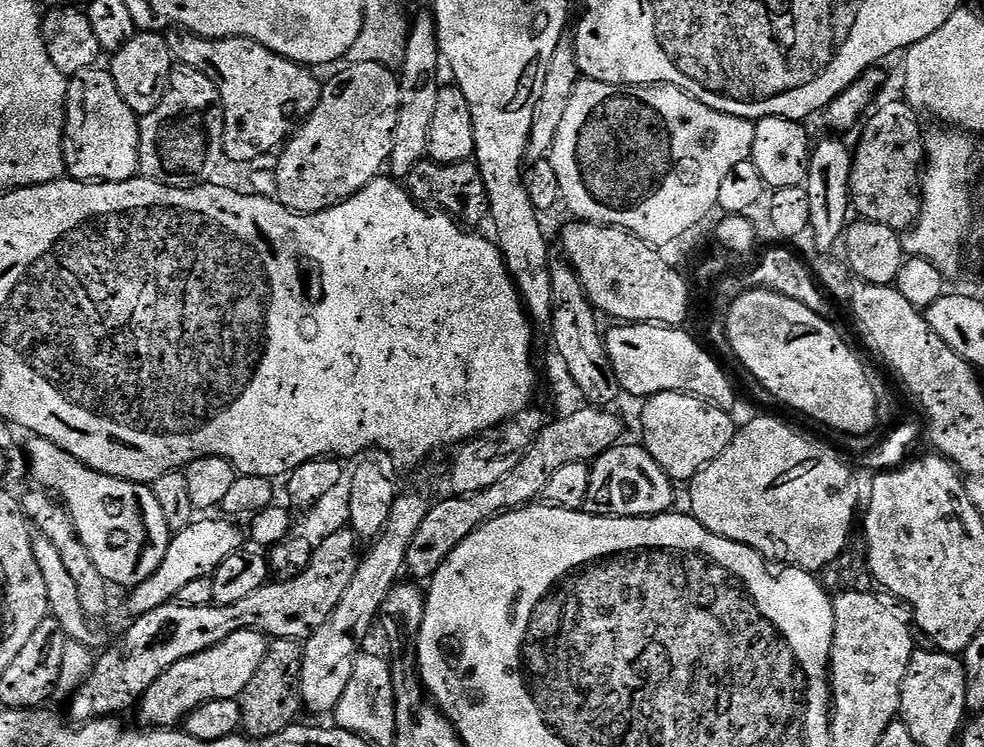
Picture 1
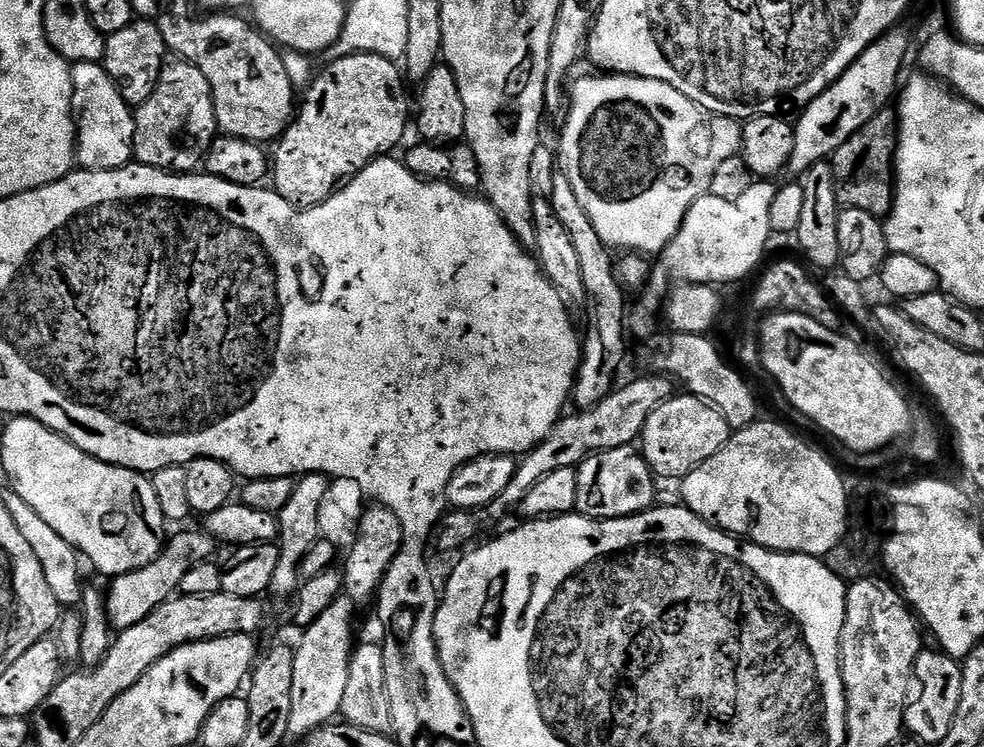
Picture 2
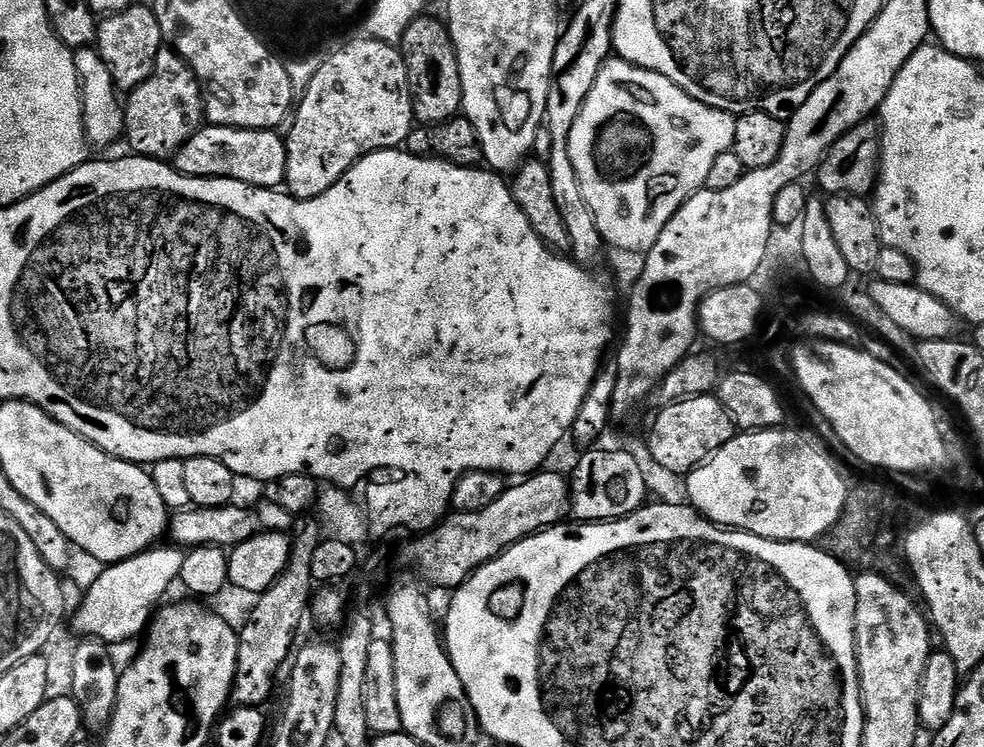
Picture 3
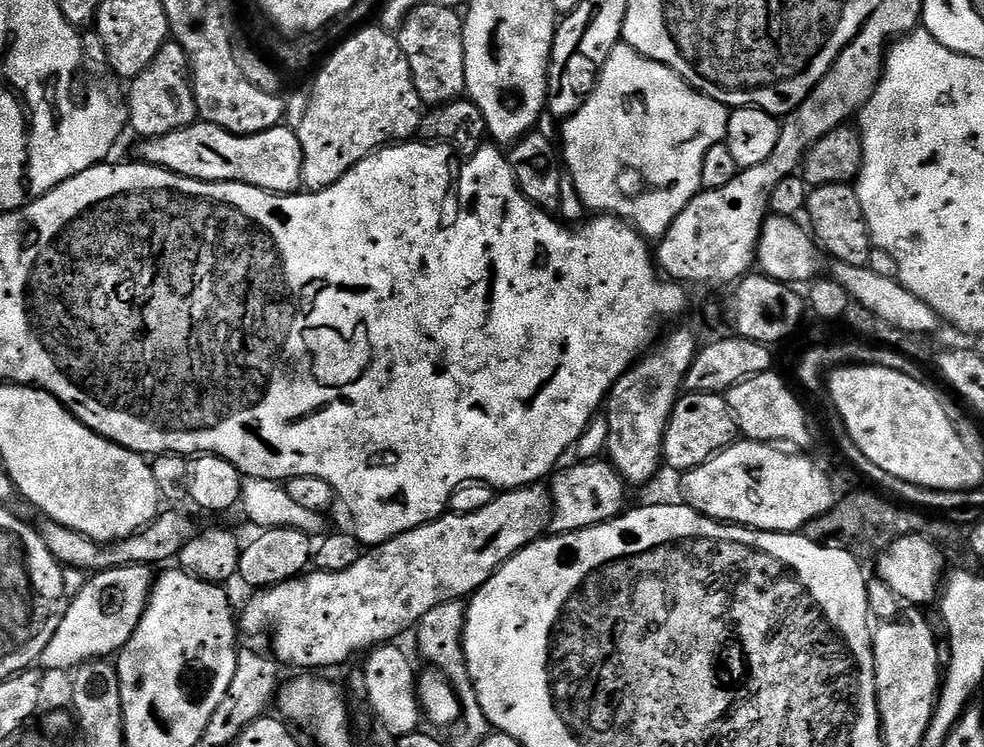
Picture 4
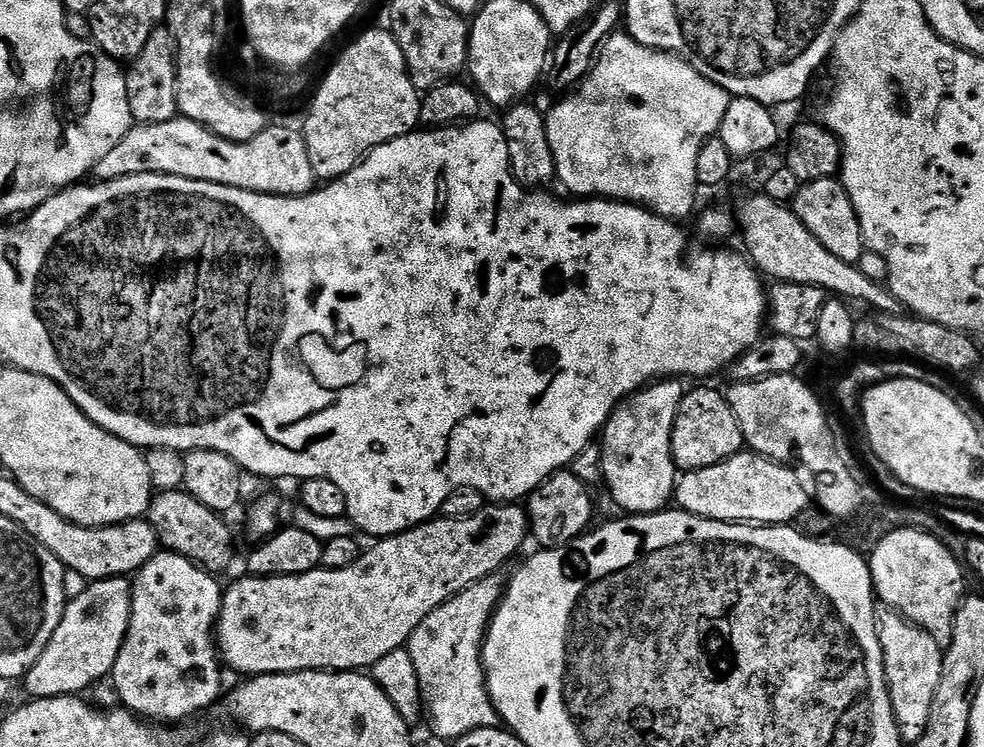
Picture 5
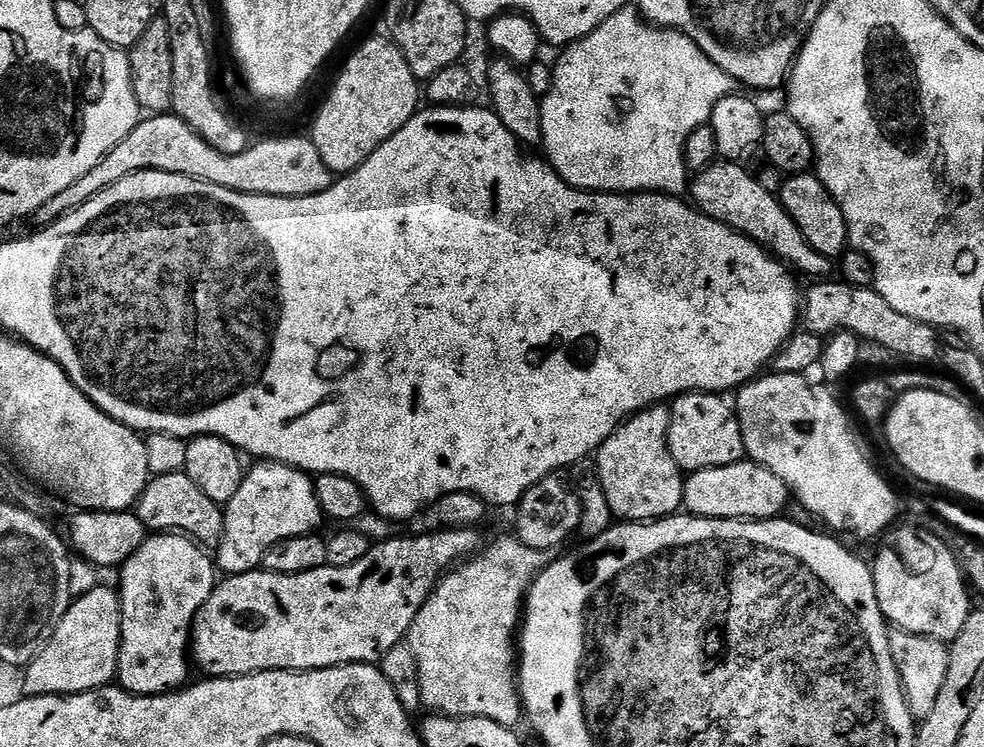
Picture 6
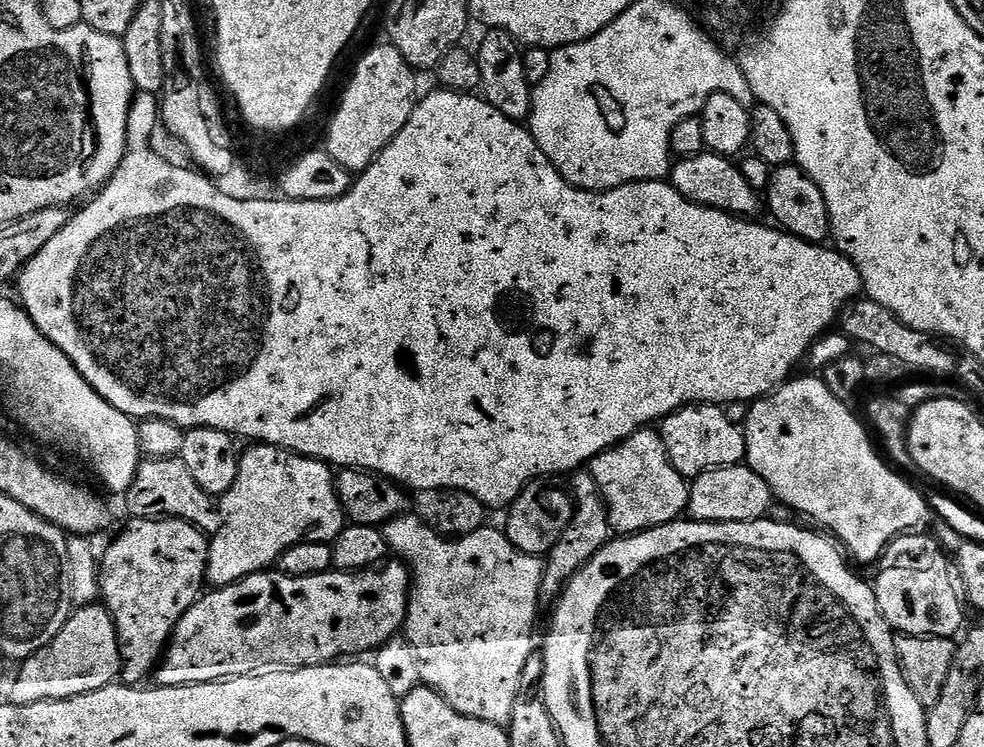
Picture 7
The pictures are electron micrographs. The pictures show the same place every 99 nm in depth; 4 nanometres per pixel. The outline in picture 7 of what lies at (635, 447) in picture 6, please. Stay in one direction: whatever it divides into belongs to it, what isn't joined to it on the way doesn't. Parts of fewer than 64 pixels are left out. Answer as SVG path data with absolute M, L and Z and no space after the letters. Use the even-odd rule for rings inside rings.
M644 426L641 432L633 431L625 438L625 440L617 447L608 449L607 452L600 452L590 461L590 471L593 478L598 482L600 493L604 495L604 501L608 507L608 521L612 527L613 533L616 534L635 534L644 532L648 528L661 528L663 524L671 524L683 517L688 511L688 493L690 491L689 481L684 479L682 474L678 474L678 470L674 470L674 466L668 461L666 454L666 446L662 442L659 431L652 426Z

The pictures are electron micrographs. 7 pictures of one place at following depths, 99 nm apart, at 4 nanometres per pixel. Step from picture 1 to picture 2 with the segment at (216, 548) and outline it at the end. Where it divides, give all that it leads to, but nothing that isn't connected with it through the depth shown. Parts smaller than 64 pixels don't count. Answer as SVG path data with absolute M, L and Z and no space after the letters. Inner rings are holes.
M180 532L165 543L161 553L146 566L134 570L130 574L122 574L111 581L112 589L106 592L106 611L108 622L113 629L123 630L142 622L146 614L150 614L158 606L177 595L182 578L194 566L211 561L214 541L207 532Z

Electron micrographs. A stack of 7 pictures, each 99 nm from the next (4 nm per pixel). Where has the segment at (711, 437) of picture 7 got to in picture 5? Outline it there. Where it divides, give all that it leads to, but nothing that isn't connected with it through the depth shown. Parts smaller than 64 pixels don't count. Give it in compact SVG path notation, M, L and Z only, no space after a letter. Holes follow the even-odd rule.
M712 388L685 391L672 431L672 461L681 473L718 466L745 448L742 426L738 426L738 418L734 418L734 410L723 391L715 392Z

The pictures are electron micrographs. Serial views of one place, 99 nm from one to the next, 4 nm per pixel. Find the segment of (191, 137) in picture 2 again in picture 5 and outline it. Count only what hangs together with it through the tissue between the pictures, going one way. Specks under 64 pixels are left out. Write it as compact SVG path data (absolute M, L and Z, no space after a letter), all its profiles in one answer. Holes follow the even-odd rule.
M161 26L150 34L142 54L130 62L126 72L126 94L130 102L130 114L136 124L157 124L177 119L178 74L176 73L176 39L166 26Z

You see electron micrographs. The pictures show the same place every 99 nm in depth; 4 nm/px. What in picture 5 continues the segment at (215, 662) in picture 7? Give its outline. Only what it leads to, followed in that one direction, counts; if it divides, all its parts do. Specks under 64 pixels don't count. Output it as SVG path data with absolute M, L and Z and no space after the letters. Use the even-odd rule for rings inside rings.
M492 502L480 508L473 516L459 516L456 520L447 518L433 518L424 524L418 525L405 532L400 532L397 536L385 536L377 539L372 549L361 551L360 556L350 566L345 568L315 568L312 572L298 574L297 576L254 576L245 575L245 580L236 580L232 585L225 587L220 601L220 617L216 620L216 631L214 633L218 645L219 655L223 663L228 664L236 672L241 672L241 677L251 678L254 676L269 676L270 674L286 674L287 672L323 672L331 670L333 672L354 672L357 670L371 670L385 654L390 654L390 650L398 650L405 647L408 639L418 630L422 618L438 606L442 606L450 598L454 598L462 590L474 586L482 578L491 576L501 571L500 567L519 550L530 536L528 527L527 511L516 502Z

